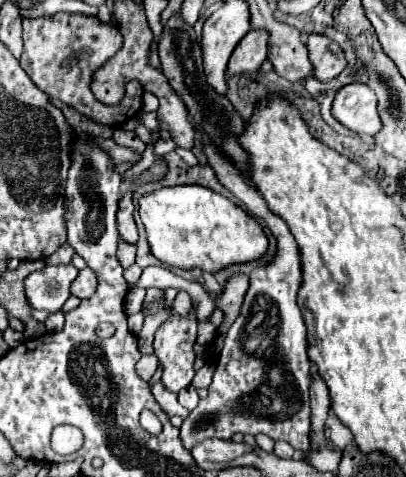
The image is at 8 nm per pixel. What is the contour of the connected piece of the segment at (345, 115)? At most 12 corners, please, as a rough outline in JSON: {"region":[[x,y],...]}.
{"region":[[363,83],[345,85],[333,117],[359,135],[383,127],[377,97]]}

